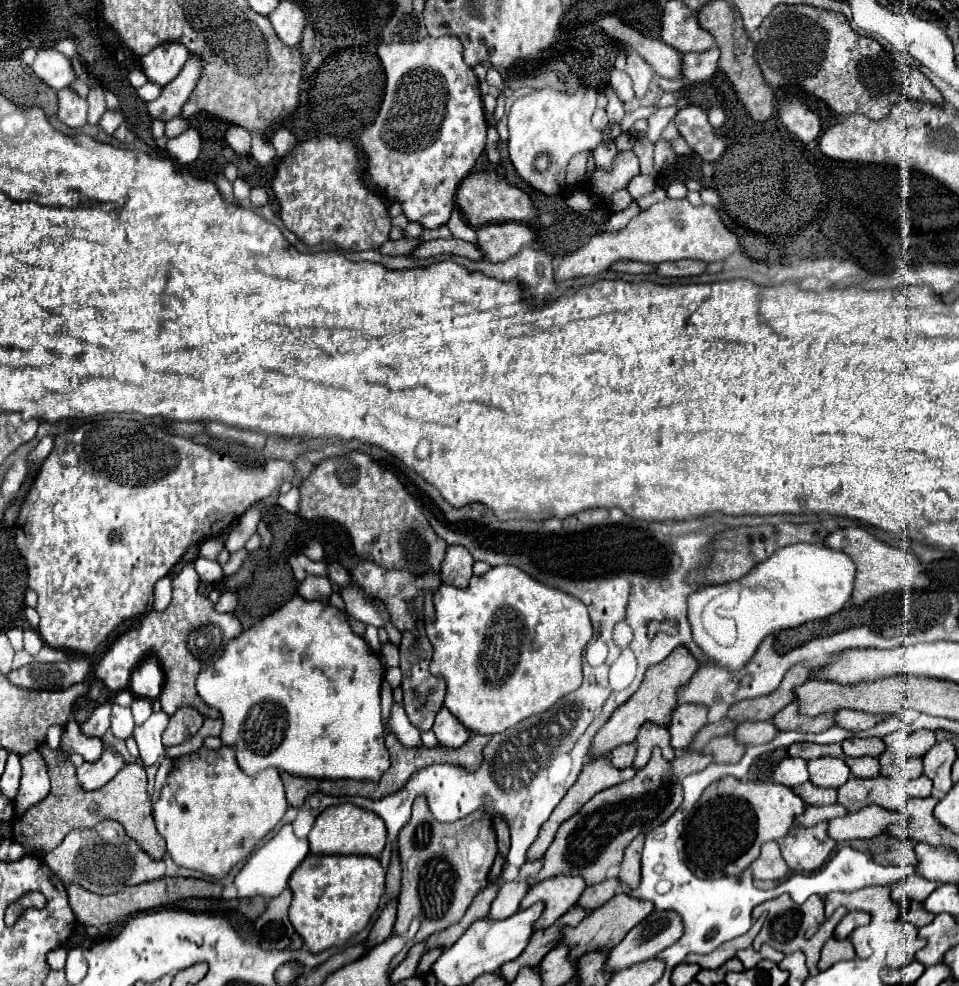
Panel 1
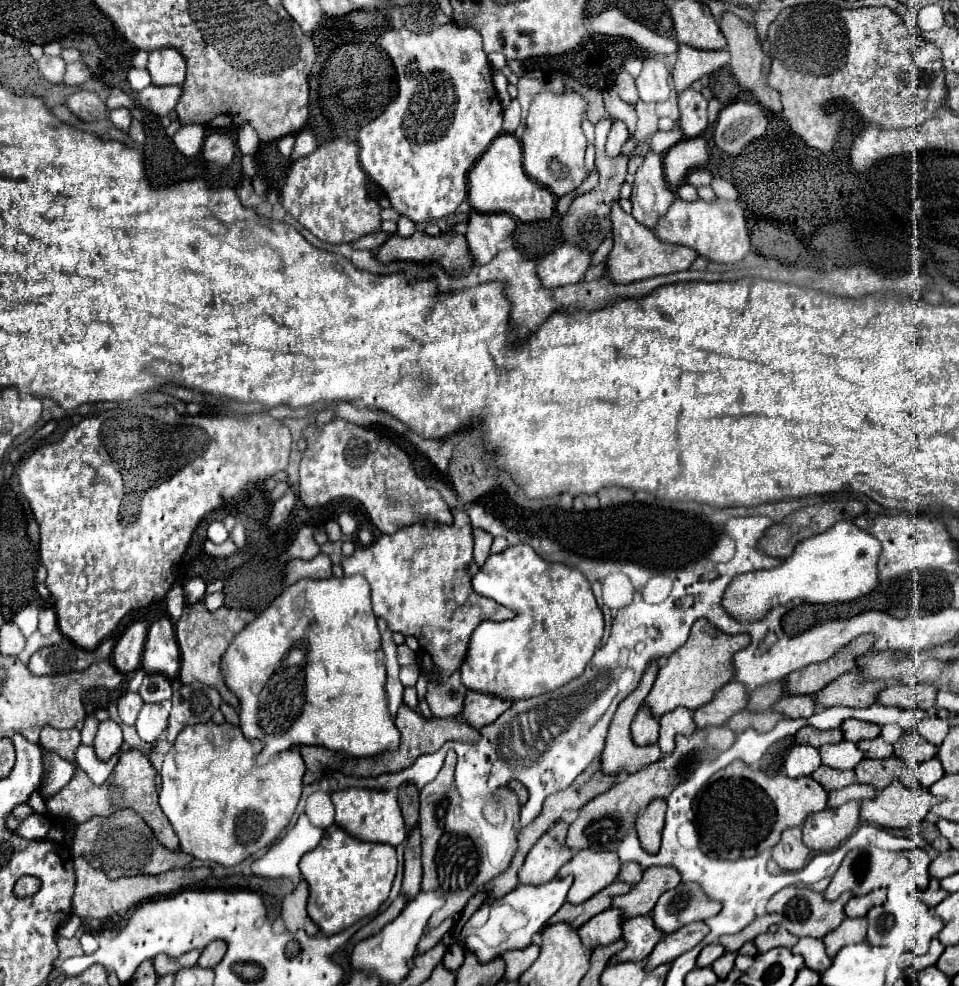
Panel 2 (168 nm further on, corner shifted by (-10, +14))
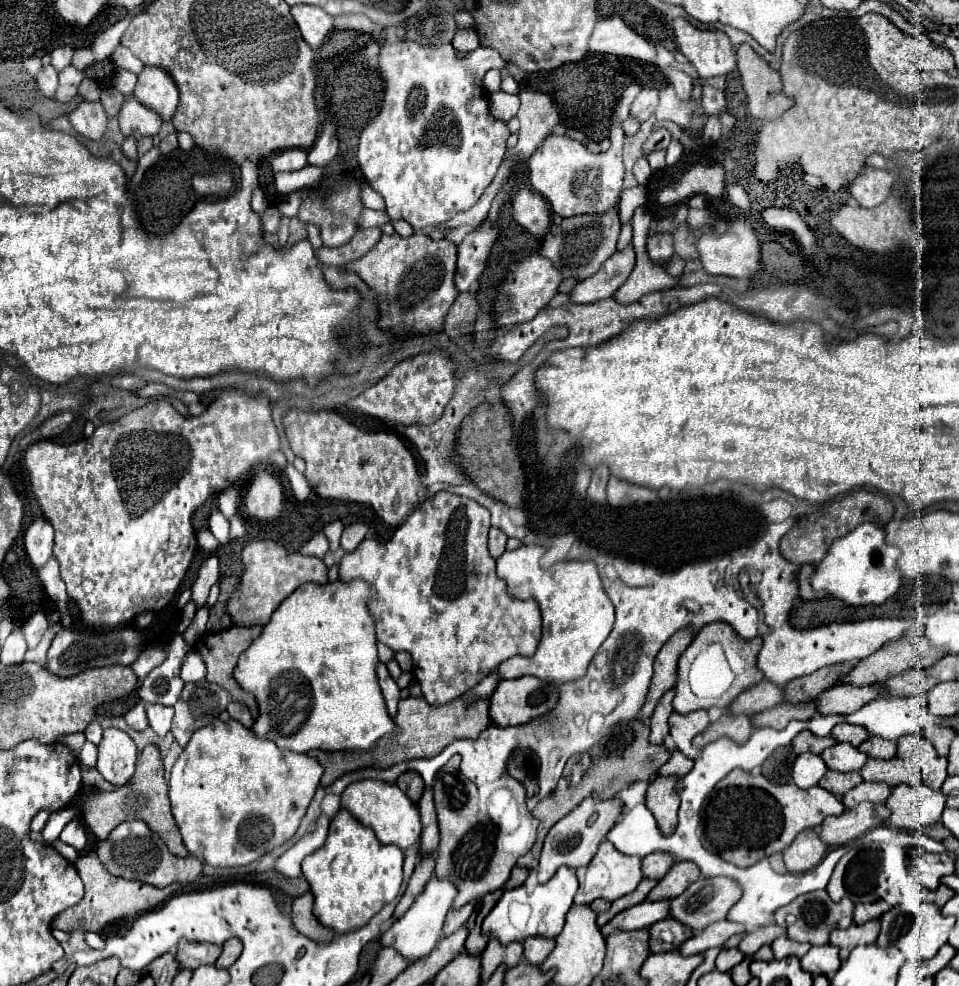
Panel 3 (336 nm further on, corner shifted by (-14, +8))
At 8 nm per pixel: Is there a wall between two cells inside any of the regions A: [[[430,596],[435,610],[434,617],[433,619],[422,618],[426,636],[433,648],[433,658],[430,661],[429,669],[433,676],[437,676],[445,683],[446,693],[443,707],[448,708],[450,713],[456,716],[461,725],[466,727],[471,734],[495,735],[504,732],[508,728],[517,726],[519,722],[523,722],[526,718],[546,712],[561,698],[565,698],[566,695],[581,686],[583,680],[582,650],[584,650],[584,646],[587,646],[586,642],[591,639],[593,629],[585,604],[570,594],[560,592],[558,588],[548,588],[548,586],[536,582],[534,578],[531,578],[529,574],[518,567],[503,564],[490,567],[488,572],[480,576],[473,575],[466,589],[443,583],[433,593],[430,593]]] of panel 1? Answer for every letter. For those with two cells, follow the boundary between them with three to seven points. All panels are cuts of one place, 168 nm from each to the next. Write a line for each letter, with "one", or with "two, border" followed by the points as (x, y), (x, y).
A: one

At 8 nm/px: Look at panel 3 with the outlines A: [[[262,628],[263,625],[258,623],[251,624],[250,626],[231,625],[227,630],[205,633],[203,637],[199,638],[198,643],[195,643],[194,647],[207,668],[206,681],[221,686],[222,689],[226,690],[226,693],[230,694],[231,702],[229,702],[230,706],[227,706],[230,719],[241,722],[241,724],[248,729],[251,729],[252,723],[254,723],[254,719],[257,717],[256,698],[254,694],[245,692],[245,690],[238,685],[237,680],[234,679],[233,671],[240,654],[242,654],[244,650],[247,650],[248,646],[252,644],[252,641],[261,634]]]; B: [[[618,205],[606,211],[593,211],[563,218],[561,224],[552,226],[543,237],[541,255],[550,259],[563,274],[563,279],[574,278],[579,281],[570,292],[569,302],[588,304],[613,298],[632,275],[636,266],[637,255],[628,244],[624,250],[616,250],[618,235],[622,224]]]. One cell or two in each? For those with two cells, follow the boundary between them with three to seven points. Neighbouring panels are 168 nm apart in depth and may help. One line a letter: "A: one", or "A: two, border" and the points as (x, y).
A: two, border (231, 701), (240, 701), (254, 717)
B: two, border (616, 250), (594, 273), (579, 281)

